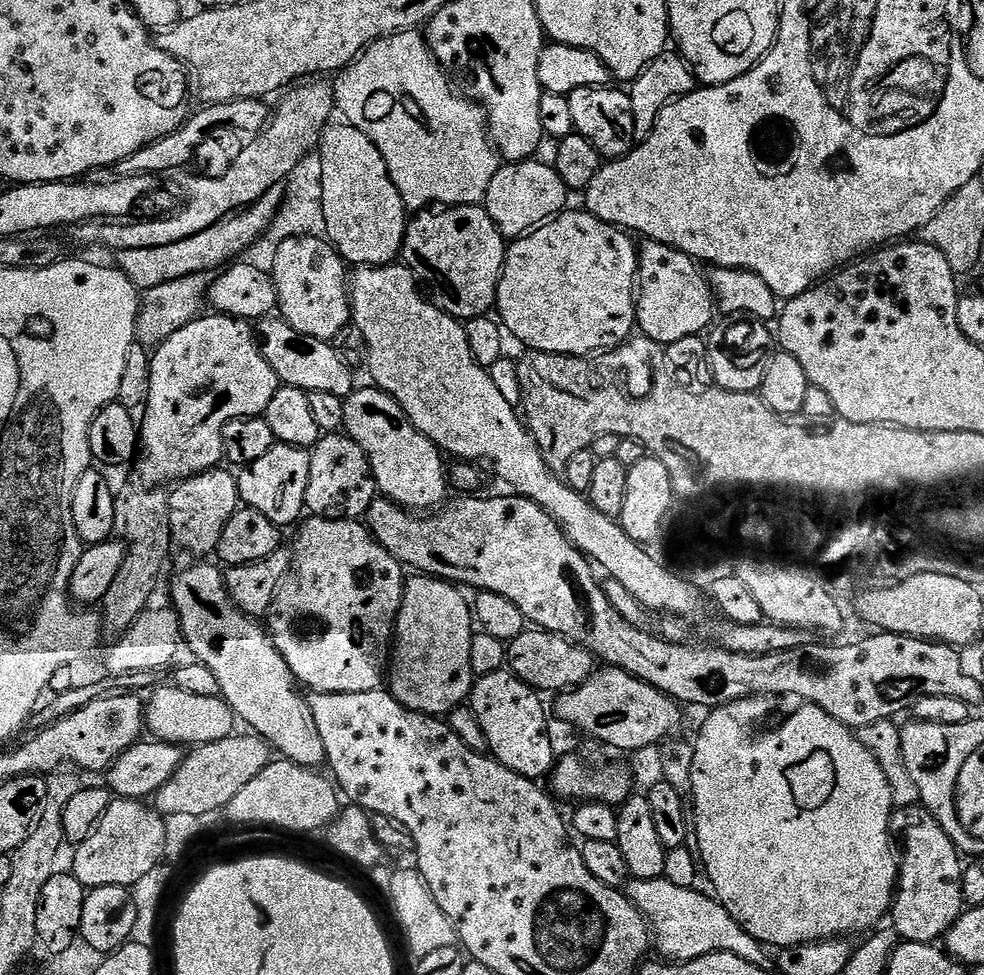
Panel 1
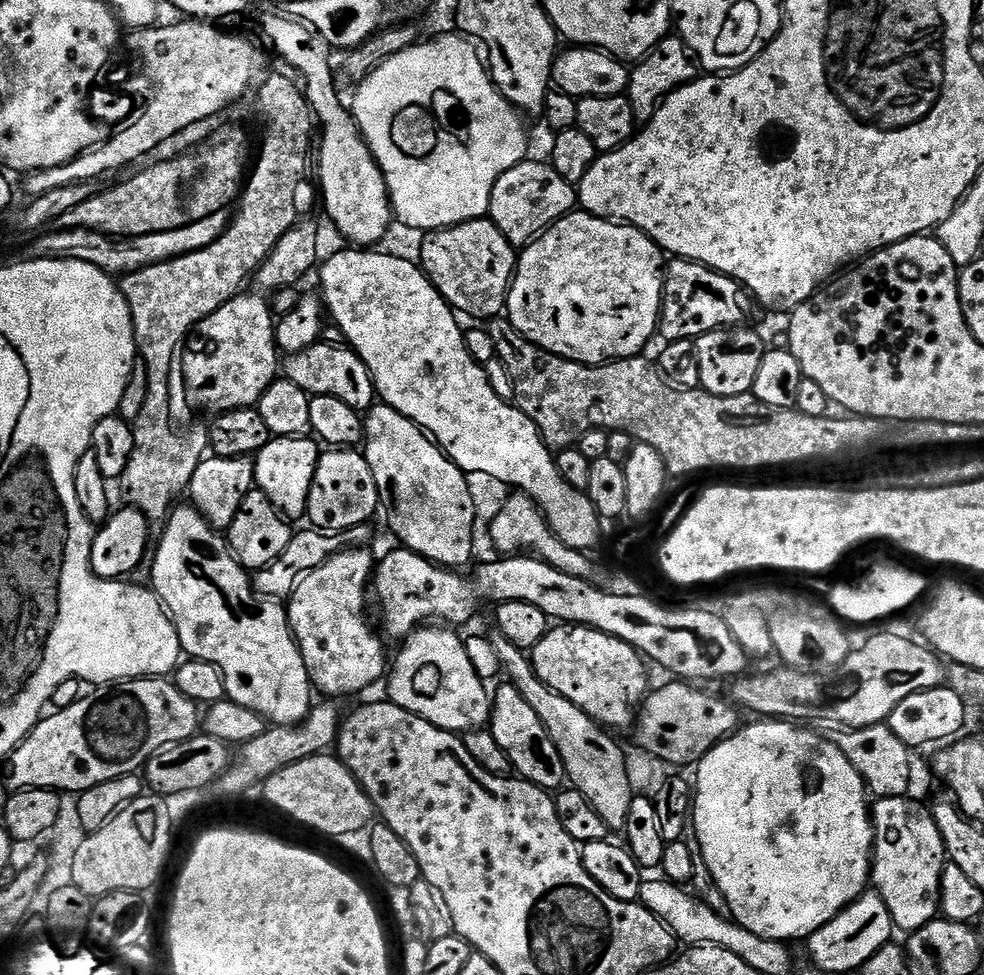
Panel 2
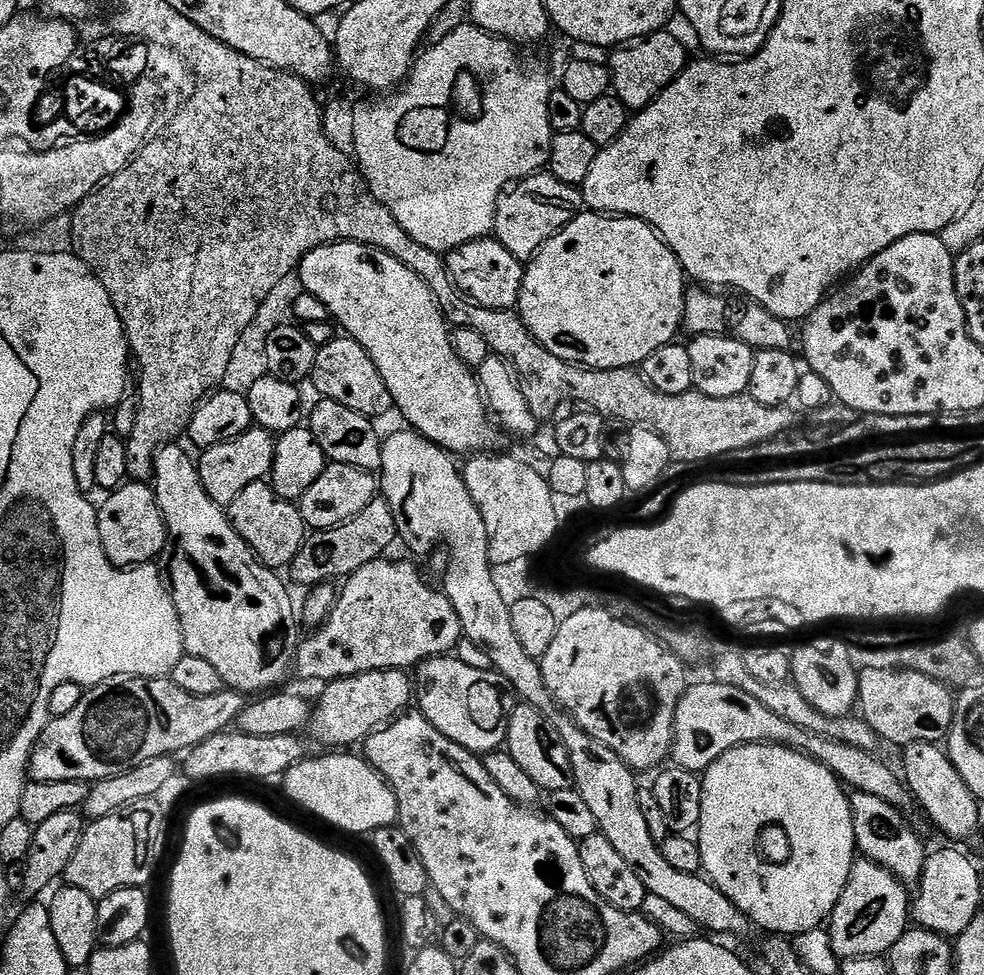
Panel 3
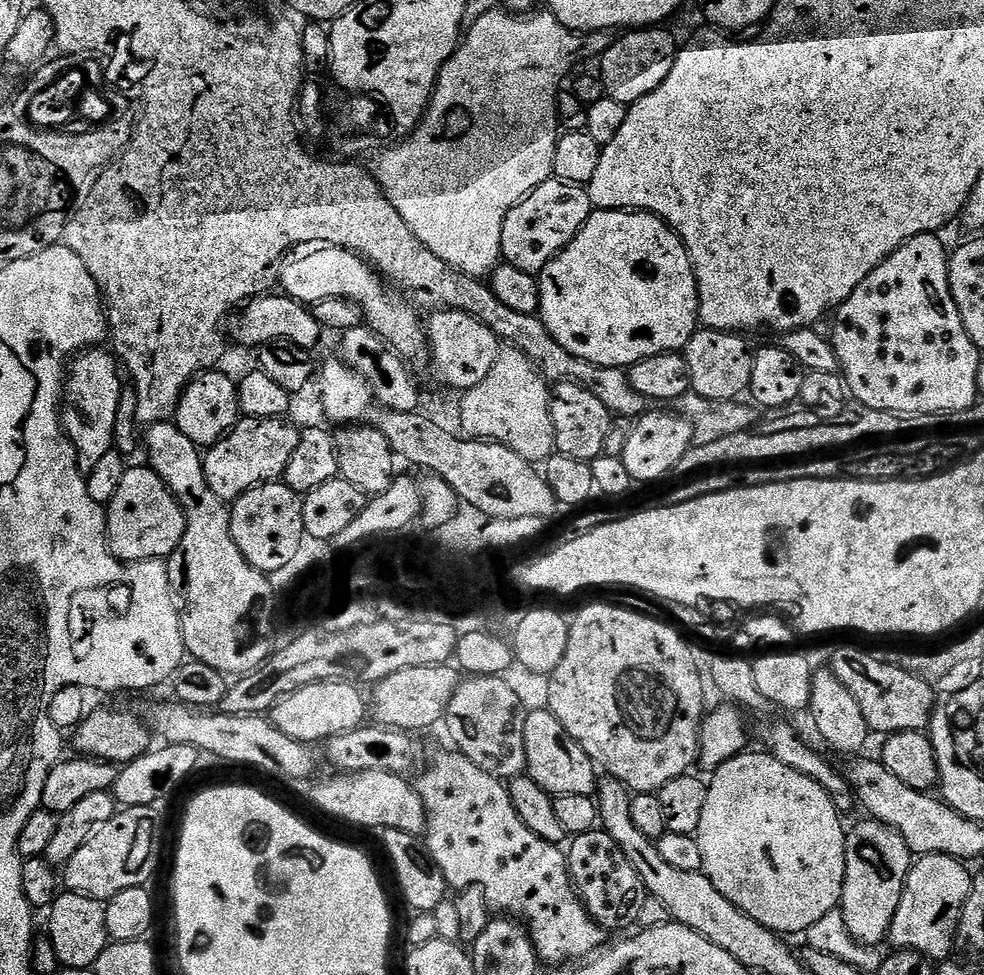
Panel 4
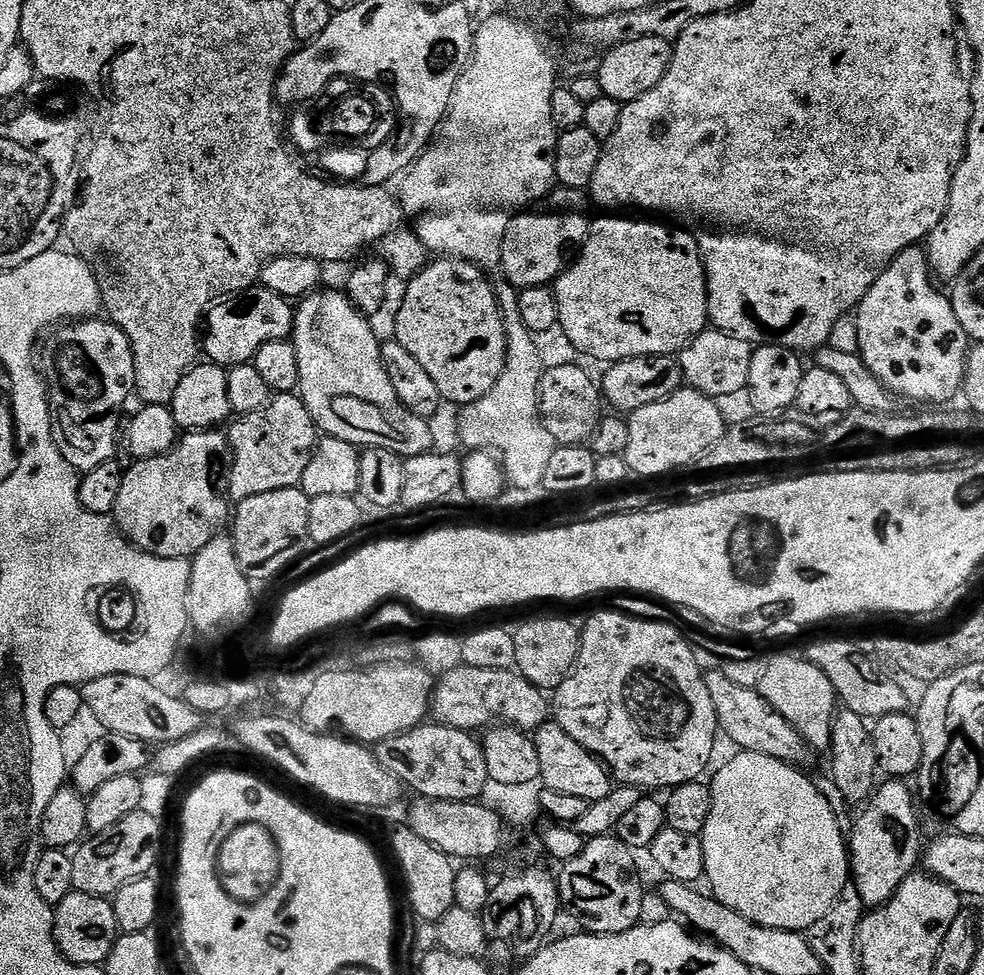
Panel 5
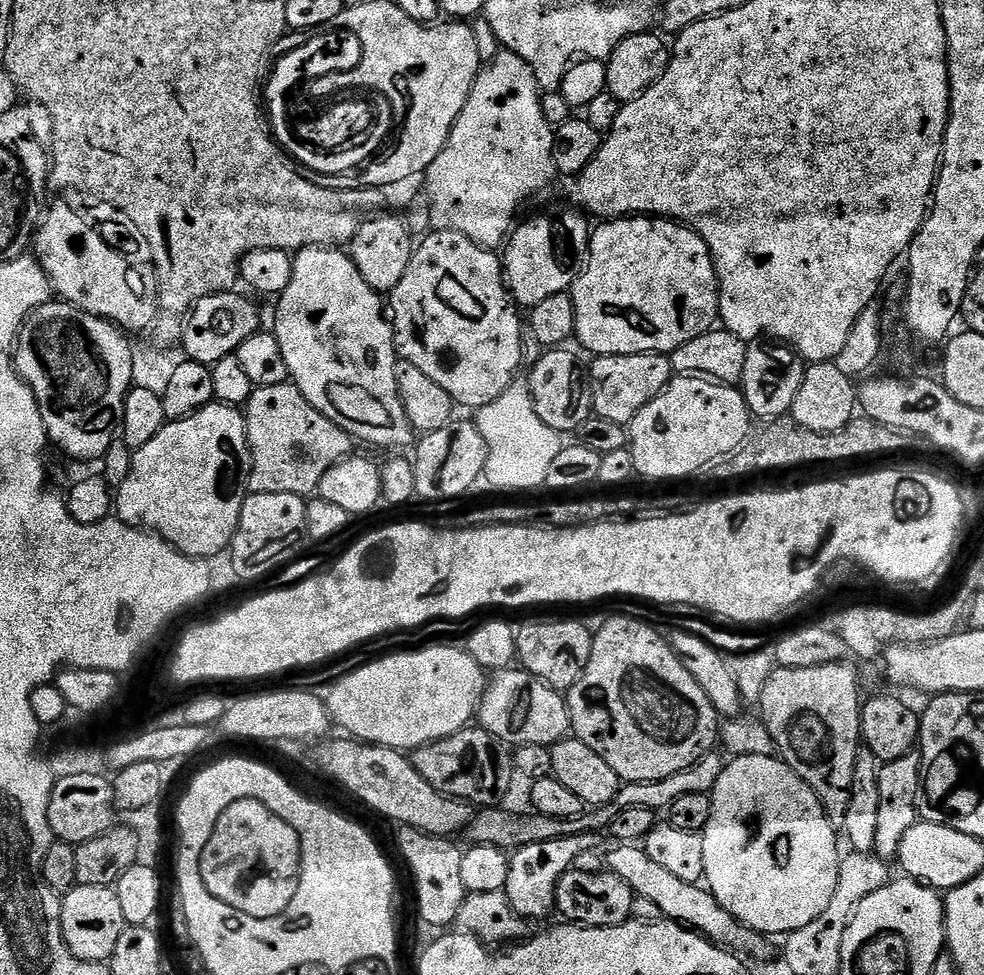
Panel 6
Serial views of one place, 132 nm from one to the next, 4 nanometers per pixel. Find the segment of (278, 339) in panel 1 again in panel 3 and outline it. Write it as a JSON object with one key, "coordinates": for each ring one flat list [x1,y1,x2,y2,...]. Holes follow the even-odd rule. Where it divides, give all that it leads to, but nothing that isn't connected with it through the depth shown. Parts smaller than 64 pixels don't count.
{"coordinates":[[337,338,317,347,310,384,320,391,323,399,342,402,342,406,350,406,350,410,358,410,363,416,379,418,394,408,392,395,378,372,378,366,374,366,370,354,362,350,359,342,351,338]]}

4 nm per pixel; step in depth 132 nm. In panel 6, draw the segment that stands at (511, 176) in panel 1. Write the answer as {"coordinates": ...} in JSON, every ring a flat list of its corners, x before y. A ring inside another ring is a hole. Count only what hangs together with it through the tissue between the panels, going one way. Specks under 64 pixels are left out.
{"coordinates":[[564,208,561,212,544,212,525,224,517,223,503,245,504,283,508,286,509,296,521,309,531,310,554,294,568,292,584,273,592,228,588,224,589,217,583,211,575,211]]}

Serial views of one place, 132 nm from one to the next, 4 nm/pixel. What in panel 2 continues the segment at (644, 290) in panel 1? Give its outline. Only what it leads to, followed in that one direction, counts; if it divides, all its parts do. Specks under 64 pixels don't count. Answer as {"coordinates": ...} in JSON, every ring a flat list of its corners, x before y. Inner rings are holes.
{"coordinates":[[673,259,667,265,664,274,664,297,660,307,659,335,665,341,691,340,704,336,708,332,715,332,718,328,731,328,745,323,744,304,740,301,741,285,737,284,731,276,724,276,721,272,715,272,705,264,695,264,692,260]]}

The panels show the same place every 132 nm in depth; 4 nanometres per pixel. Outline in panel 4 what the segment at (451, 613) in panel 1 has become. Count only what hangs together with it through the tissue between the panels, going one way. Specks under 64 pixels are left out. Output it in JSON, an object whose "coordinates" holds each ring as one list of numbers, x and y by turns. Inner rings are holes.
{"coordinates":[[474,676,456,688,446,713,446,725,455,747,470,762,482,766,486,774,501,782,523,776,526,772,526,707,520,696,507,684,504,676]]}

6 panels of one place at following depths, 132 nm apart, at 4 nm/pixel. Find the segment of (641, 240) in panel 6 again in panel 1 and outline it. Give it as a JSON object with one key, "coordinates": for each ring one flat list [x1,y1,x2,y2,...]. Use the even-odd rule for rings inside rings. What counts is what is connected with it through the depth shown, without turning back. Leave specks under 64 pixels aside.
{"coordinates":[[565,210,554,220,542,224,538,228,533,228,526,236,513,239,507,245,504,253,504,269,500,275,500,285,496,295,495,311,498,315,499,323,502,325,505,333,516,340,521,340,525,349,534,352,549,352,559,356,582,356,591,357,593,354,599,354,605,350,617,348,619,344,633,339,637,331,636,326,636,290,638,287,638,273,640,270,640,253,635,239,625,229,617,228,615,224,602,222,598,217,592,215,587,210,581,212,572,212]]}

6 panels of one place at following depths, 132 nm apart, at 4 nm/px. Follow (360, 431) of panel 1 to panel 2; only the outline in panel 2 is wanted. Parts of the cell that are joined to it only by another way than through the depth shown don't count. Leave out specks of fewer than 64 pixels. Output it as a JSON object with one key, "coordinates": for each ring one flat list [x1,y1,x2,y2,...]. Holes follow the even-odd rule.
{"coordinates":[[383,402,373,403,367,412,363,413,364,418,364,443,362,451,366,462,370,462,370,470,374,474,374,482,378,482,378,494,380,495,380,503,383,511,388,511,392,517,389,518,388,524,392,527,392,532,397,536,399,543,403,547,408,548,411,552,417,552,422,558,432,561,433,564,439,564,442,568,450,568,453,570,464,570,468,563,471,565,472,560,472,539,475,538,476,532,476,500,472,497,472,488,468,485,469,477,454,461,449,460,445,452,436,445,435,440,423,432,414,422,410,422,410,418,406,418,402,414,398,414,398,410,394,410,391,406]]}

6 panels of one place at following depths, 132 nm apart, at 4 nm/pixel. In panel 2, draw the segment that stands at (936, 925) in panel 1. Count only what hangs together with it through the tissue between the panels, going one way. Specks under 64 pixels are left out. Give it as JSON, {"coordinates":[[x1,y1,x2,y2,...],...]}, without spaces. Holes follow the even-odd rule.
{"coordinates":[[911,795,879,797,870,810,875,830,870,882,886,902,893,925,904,934,916,932,941,915,940,887,946,863,931,807,912,799]]}

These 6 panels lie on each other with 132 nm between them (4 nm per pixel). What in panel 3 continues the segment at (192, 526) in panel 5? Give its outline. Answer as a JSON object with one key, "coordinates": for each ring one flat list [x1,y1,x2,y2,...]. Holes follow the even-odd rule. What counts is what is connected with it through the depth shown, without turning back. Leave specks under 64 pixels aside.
{"coordinates":[[125,482,105,496,108,497,104,505,99,505,96,517,106,558,121,570,151,565,155,561,152,559,170,544,168,524,162,518,162,510,158,510,155,491,144,482]]}

